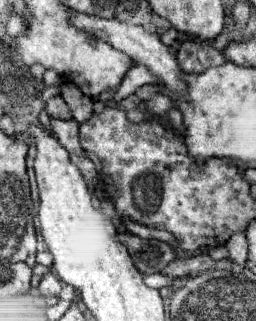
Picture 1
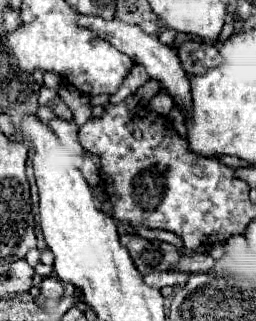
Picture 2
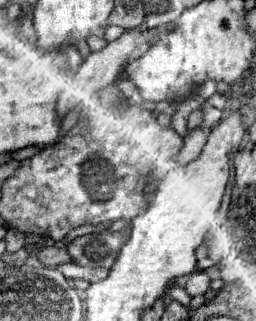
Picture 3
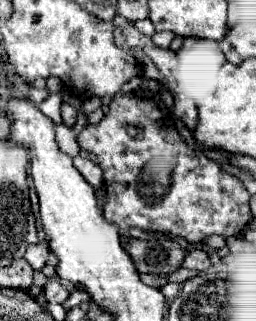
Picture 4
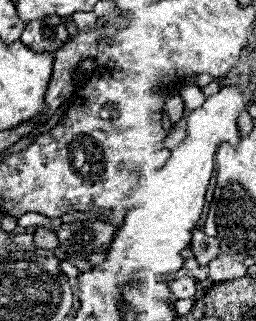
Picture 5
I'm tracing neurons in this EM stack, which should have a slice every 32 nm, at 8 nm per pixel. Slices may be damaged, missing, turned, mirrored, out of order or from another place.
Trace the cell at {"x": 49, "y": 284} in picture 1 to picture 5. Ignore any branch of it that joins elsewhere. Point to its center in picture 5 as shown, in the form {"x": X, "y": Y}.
{"x": 184, "y": 288}

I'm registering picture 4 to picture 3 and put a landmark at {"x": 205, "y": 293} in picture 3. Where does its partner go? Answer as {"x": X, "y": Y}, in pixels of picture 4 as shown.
{"x": 45, "y": 299}

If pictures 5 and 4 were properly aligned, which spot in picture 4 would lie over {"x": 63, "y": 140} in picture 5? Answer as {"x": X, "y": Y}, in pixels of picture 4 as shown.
{"x": 180, "y": 160}

